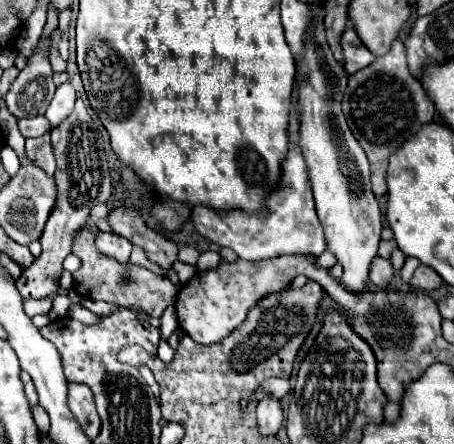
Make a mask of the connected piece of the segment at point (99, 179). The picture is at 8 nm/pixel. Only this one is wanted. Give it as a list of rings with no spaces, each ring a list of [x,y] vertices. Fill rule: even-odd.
[[[78,97],[74,111],[50,131],[52,135],[52,147],[54,147],[54,157],[56,157],[56,203],[52,209],[52,215],[46,221],[44,233],[40,237],[42,243],[42,255],[22,271],[22,277],[16,281],[18,291],[22,297],[32,297],[32,299],[44,299],[46,295],[54,293],[58,289],[58,279],[62,273],[62,261],[66,255],[72,253],[72,239],[80,229],[84,229],[84,223],[88,219],[90,209],[106,201],[112,193],[110,185],[110,171],[108,171],[108,161],[104,155],[102,147],[102,135],[100,131],[92,125],[92,119],[88,115],[86,103]]]

